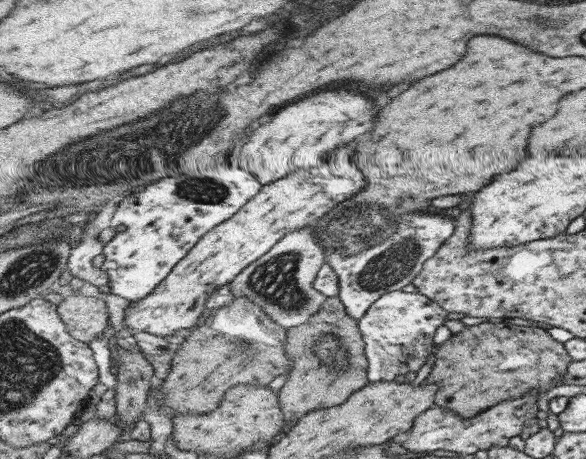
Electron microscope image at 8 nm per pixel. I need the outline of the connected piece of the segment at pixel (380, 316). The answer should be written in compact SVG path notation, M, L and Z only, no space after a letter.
M397 290L378 300L369 316L359 322L366 341L368 376L370 383L395 381L399 375L419 371L431 355L439 353L435 345L435 333L445 325L449 312L440 303L421 293L405 293Z

